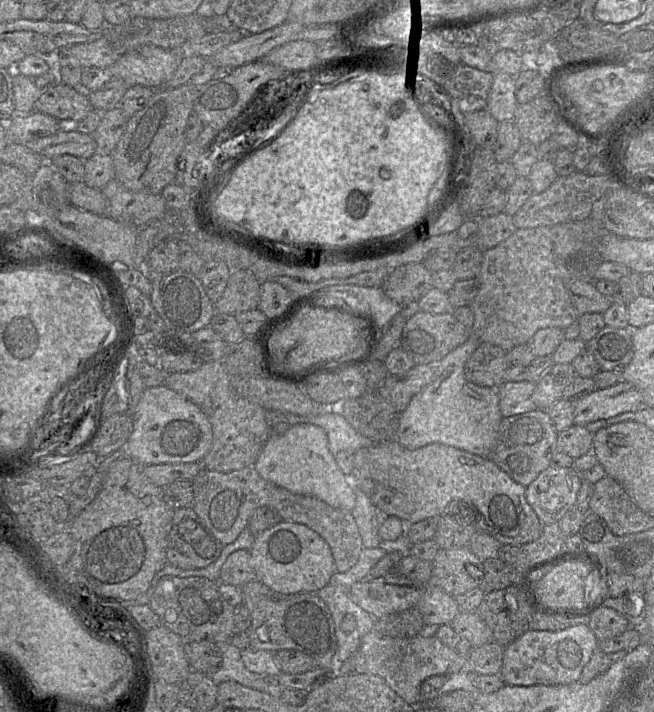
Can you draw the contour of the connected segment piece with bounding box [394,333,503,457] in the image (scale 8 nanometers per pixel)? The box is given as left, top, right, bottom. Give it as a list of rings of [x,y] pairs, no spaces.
[[[471,333],[462,345],[435,363],[434,380],[411,399],[399,416],[395,440],[408,449],[417,449],[432,443],[441,443],[489,457],[495,447],[502,414],[497,389],[479,386],[468,381],[464,366],[471,354],[481,344]]]

